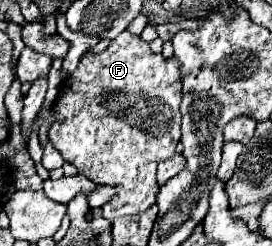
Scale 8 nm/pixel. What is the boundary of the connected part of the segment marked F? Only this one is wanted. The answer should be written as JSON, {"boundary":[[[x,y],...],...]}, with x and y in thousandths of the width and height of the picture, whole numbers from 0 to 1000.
{"boundary":[[[456,126],[426,159],[412,159],[390,207],[309,224],[272,297],[221,329],[213,394],[191,427],[199,484],[176,524],[176,565],[235,638],[235,654],[265,663],[294,711],[360,752],[412,752],[434,768],[426,793],[375,841],[375,874],[401,898],[456,874],[529,866],[529,850],[551,850],[574,825],[574,793],[588,768],[574,736],[581,654],[640,638],[647,589],[669,549],[662,411],[669,297],[654,240],[566,224],[551,175],[529,175],[515,142],[493,142],[478,126]]]}

